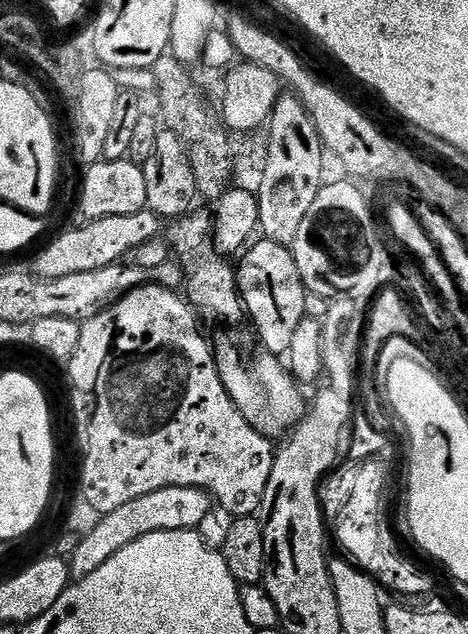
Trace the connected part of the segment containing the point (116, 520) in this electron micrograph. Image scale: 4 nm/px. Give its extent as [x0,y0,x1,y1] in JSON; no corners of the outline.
[69,487,214,580]

